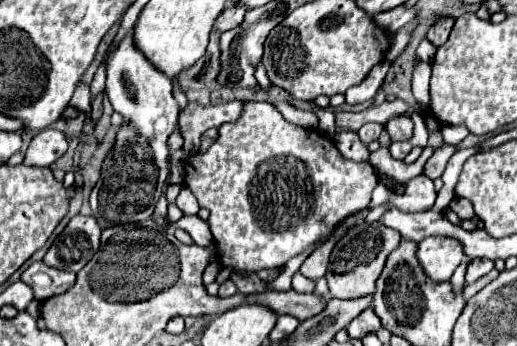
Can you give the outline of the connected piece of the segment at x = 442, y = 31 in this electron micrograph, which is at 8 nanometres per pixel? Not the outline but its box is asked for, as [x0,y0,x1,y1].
[427,16,453,46]

